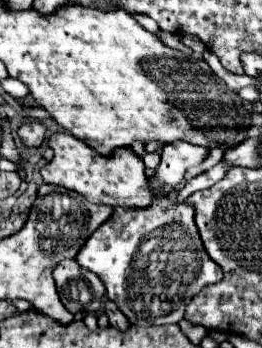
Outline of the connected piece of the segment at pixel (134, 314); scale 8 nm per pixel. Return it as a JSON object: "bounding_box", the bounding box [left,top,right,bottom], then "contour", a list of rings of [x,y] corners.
{"bounding_box":[77,140,223,326],"contour":[[[183,140],[165,144],[161,162],[149,178],[153,202],[145,208],[113,208],[111,218],[85,242],[77,262],[95,272],[107,290],[107,298],[127,316],[133,326],[177,324],[185,316],[185,306],[207,284],[219,282],[223,270],[203,248],[193,206],[187,200],[163,194],[163,186],[177,186],[189,166],[199,166],[209,156],[209,148]]]}

